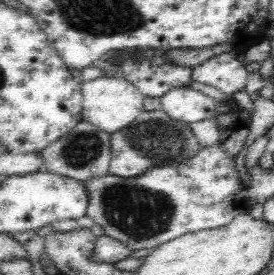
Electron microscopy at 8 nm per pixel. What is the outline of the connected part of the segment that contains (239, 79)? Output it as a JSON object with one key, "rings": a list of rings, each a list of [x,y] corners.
{"rings":[[[225,52],[192,68],[191,79],[213,86],[231,97],[234,93],[248,89],[250,75],[242,62],[235,59],[230,52]]]}

